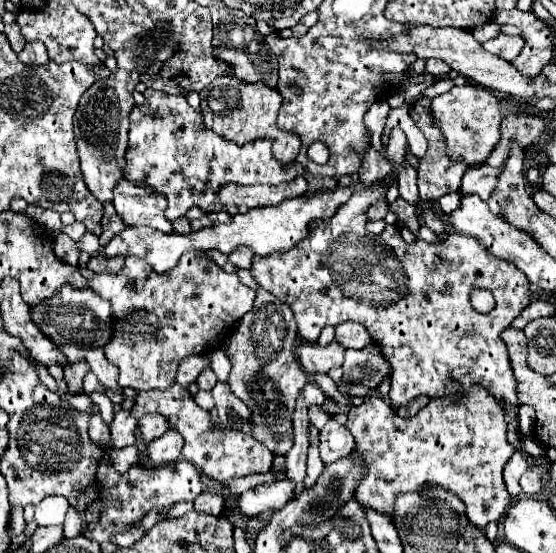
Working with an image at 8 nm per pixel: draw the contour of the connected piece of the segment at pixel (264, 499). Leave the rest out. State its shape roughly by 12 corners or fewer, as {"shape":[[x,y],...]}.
{"shape":[[290,478],[240,496],[244,516],[280,510],[294,496]]}

